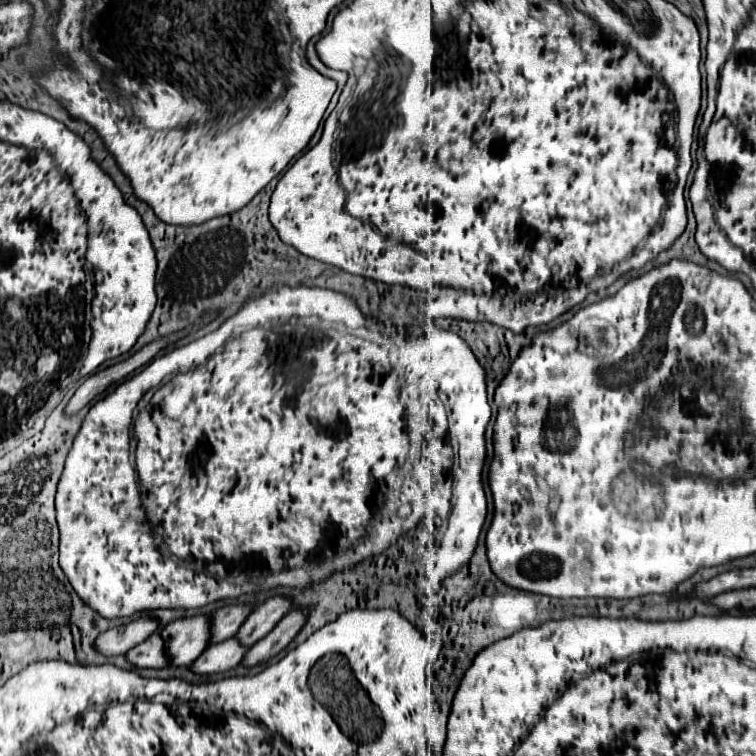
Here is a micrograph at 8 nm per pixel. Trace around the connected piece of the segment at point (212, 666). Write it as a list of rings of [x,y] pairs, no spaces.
[[[238,640],[232,642],[222,642],[214,644],[214,648],[206,648],[192,664],[190,670],[198,676],[212,676],[212,674],[222,674],[232,670],[234,666],[240,664],[242,656],[248,650],[244,650]]]

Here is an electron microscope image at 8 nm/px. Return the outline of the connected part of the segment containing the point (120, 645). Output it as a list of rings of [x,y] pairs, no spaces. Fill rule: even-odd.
[[[138,618],[126,626],[110,628],[108,632],[102,632],[94,640],[94,648],[102,656],[118,656],[134,648],[134,644],[140,644],[146,636],[154,634],[158,630],[158,622],[152,618]]]

